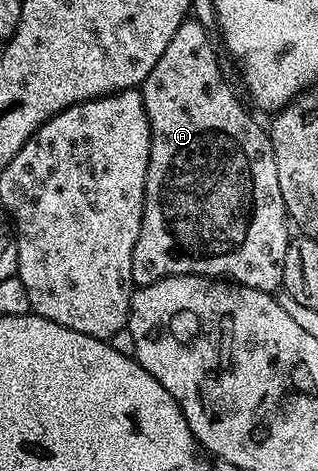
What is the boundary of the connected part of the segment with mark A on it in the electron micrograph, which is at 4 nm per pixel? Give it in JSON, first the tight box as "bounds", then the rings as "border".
{"bounds":[132,19,292,294],"border":[[[186,19],[172,34],[160,62],[152,66],[152,74],[140,86],[150,123],[150,157],[144,218],[136,250],[132,250],[132,278],[143,288],[169,276],[212,276],[274,294],[282,288],[284,254],[292,228],[280,194],[280,178],[276,178],[270,133],[250,117],[251,109],[238,101],[230,89],[231,81],[221,73],[219,53],[214,53],[205,26],[194,19]]]}

